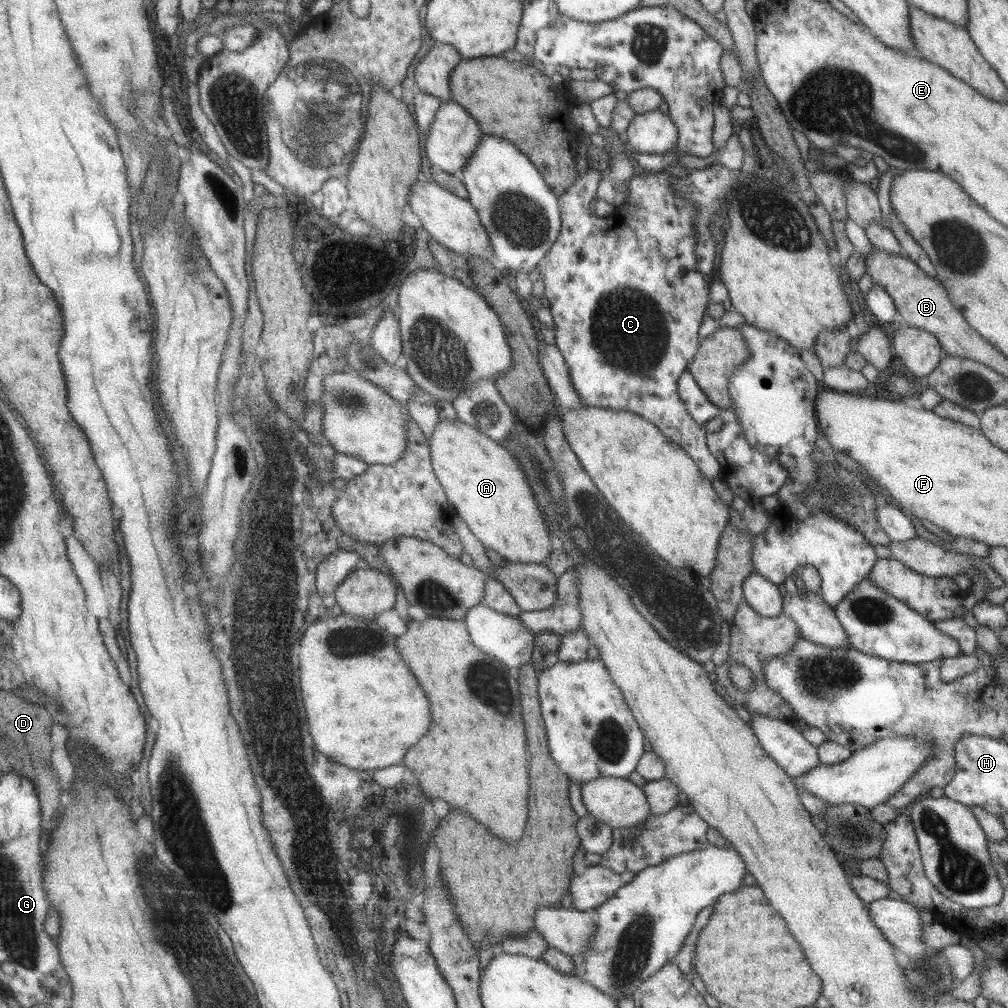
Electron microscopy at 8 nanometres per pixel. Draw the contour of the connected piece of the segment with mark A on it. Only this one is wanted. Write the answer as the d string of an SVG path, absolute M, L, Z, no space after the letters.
M441 418L429 438L432 463L455 512L483 546L514 563L545 563L553 546L538 500L512 452L458 418Z

